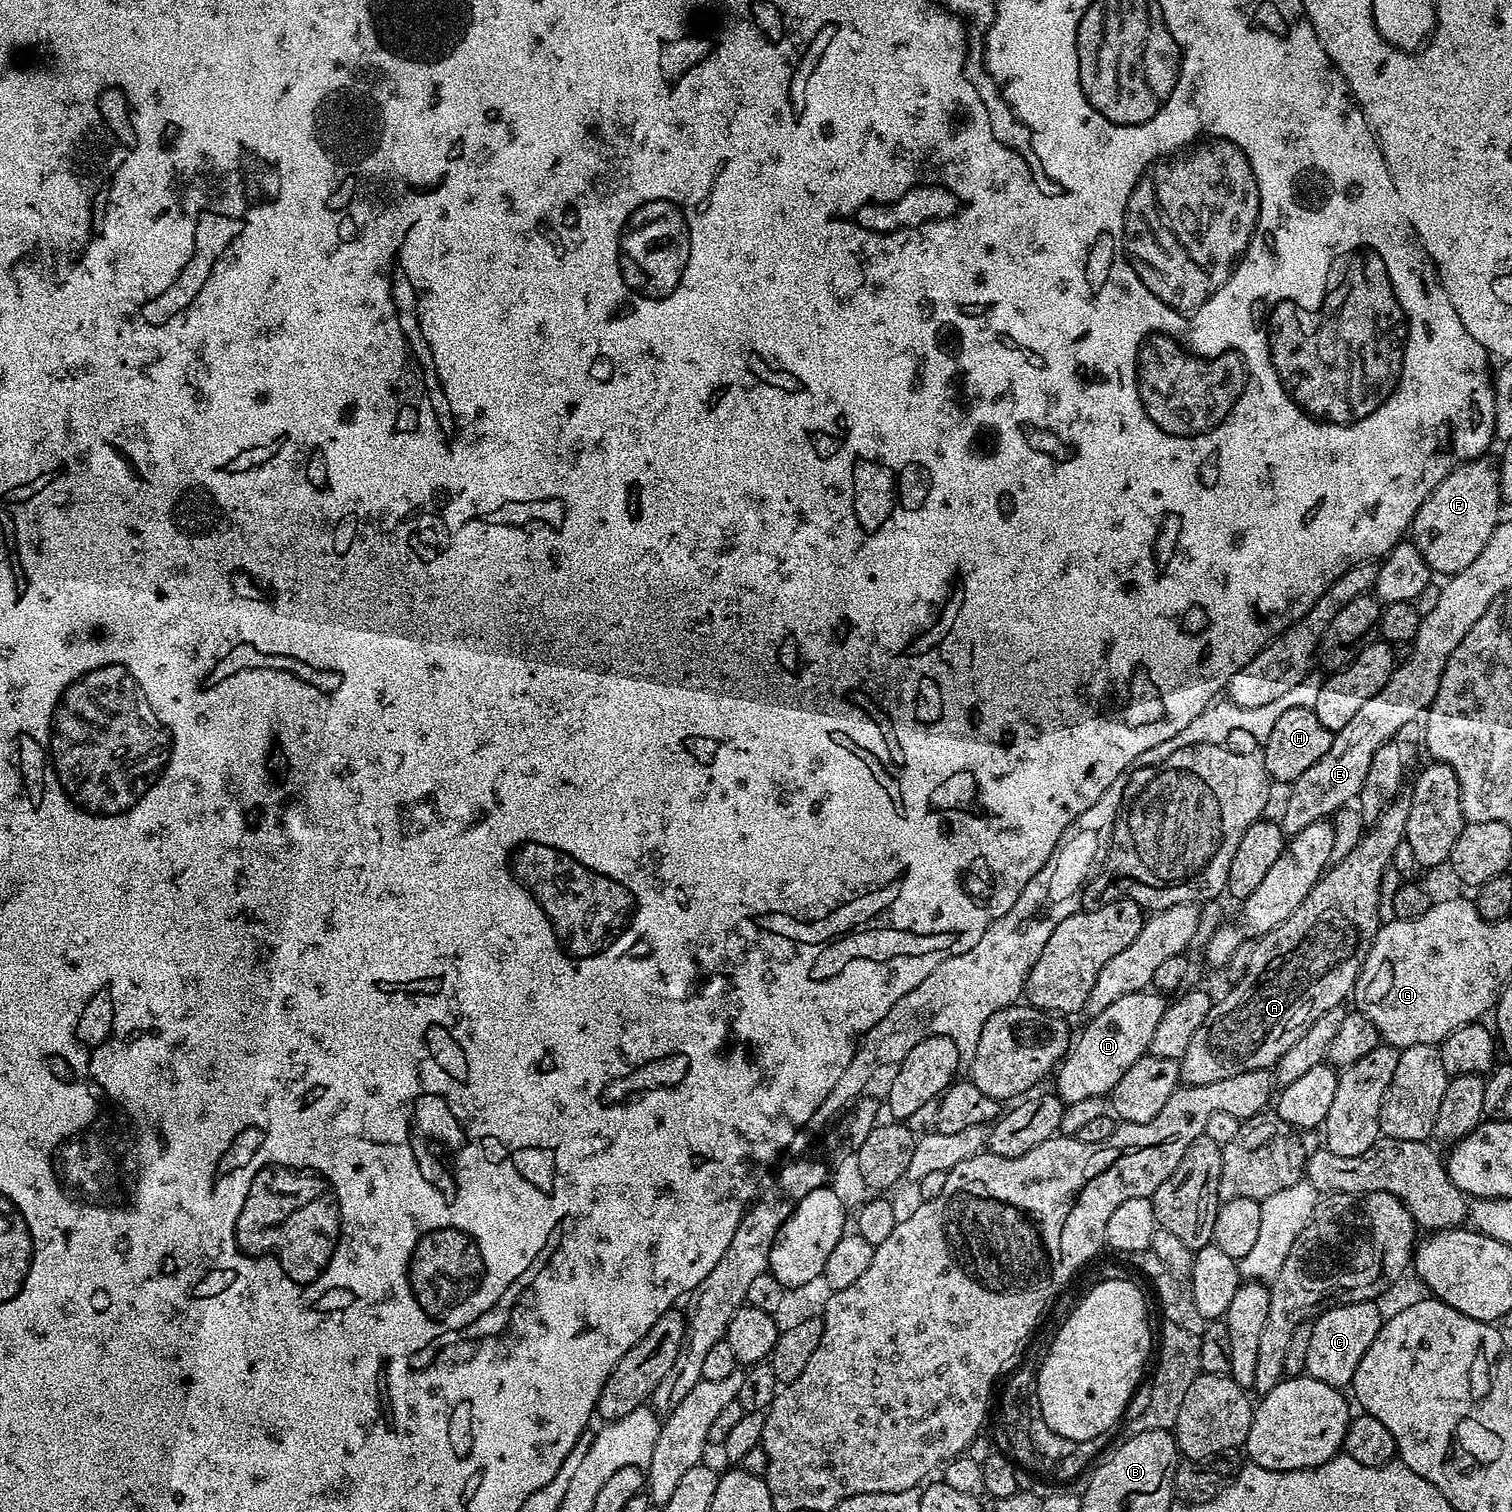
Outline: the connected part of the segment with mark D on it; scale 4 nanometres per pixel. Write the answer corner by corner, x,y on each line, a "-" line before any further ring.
1155,990
1126,994
1118,1002
1110,1002
1106,1010
1091,1017
1080,1037
1075,1037
1067,1056
1055,1071
1054,1091
1065,1105
1082,1102
1082,1098
1107,1097
1118,1086
1118,1078
1138,1062
1152,1047
1154,1026
1162,1022
1166,1000

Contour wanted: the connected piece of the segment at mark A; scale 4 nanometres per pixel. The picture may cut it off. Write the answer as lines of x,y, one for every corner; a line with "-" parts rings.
1401,794
1385,806
1357,845
1321,875
1302,906
1298,906
1298,910
1294,910
1294,914
1273,932
1267,932
1255,941
1256,949
1248,956
1245,976
1221,1000
1213,1003
1210,1014
1206,1014
1206,1022
1202,1022
1194,1038
1190,1038
1190,1046
1180,1060
1180,1079
1185,1085
1222,1082
1222,1078
1234,1078
1234,1074
1271,1069
1278,1058
1302,1038
1305,1030
1322,1018
1322,1014
1341,1007
1345,1003
1343,1000
1349,999
1366,962
1366,954
1370,954
1370,946
1380,929
1380,886
1391,865
1394,850
1404,839
1406,818
1410,818
1410,795

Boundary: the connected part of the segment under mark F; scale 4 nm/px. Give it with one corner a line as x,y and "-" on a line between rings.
1488,458
1468,460
1458,465
1422,502
1412,520
1411,543
1433,573
1447,578
1455,572
1466,570
1478,558
1482,546
1490,542
1490,534
1501,523
1500,473
1497,465

